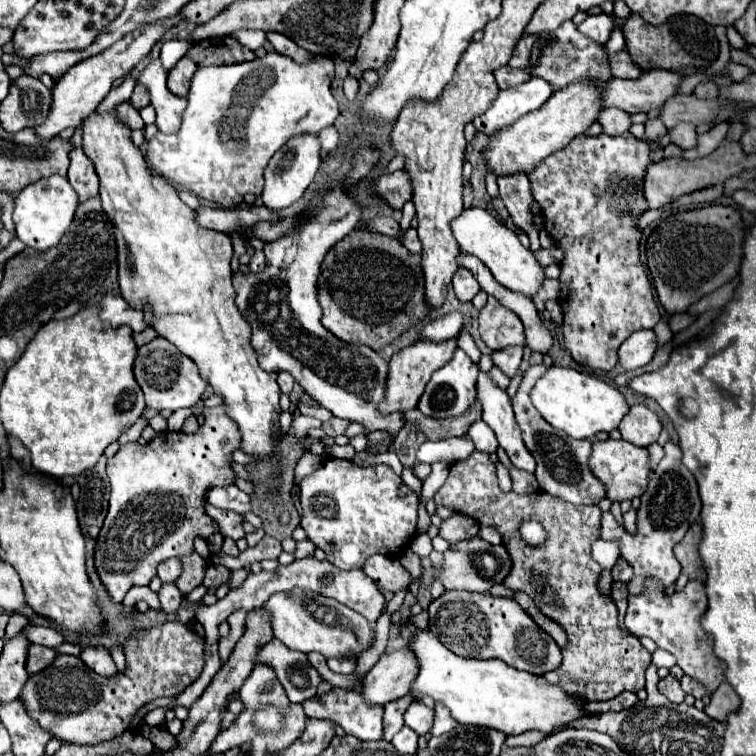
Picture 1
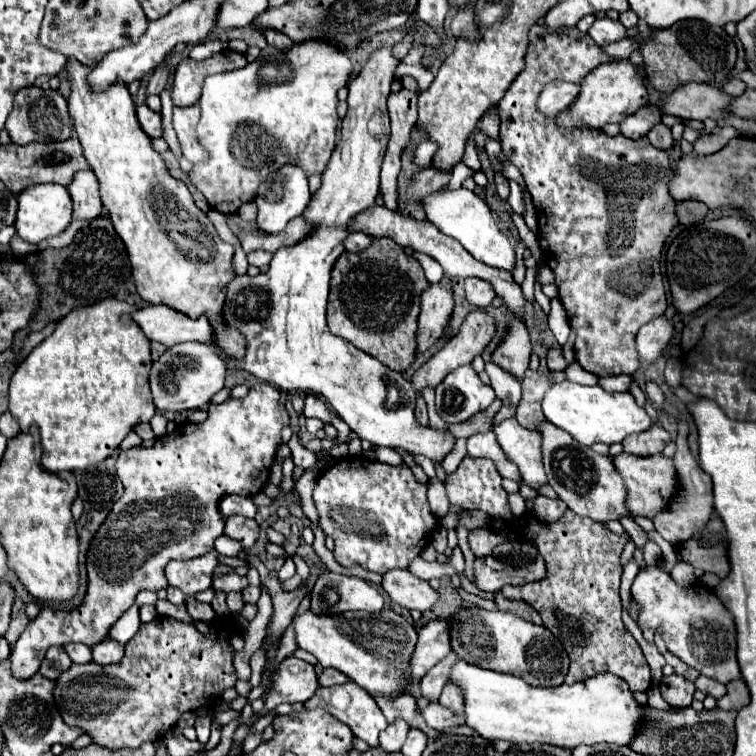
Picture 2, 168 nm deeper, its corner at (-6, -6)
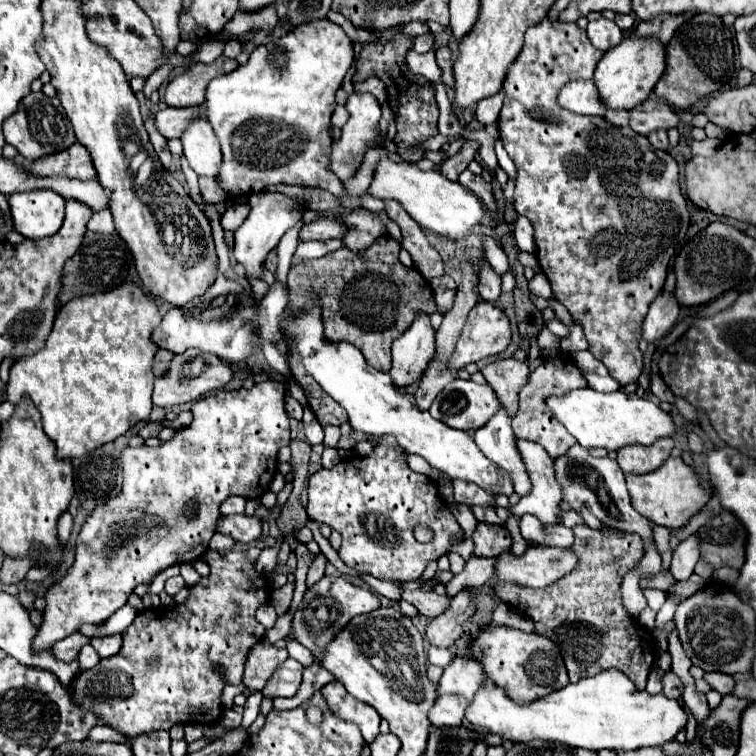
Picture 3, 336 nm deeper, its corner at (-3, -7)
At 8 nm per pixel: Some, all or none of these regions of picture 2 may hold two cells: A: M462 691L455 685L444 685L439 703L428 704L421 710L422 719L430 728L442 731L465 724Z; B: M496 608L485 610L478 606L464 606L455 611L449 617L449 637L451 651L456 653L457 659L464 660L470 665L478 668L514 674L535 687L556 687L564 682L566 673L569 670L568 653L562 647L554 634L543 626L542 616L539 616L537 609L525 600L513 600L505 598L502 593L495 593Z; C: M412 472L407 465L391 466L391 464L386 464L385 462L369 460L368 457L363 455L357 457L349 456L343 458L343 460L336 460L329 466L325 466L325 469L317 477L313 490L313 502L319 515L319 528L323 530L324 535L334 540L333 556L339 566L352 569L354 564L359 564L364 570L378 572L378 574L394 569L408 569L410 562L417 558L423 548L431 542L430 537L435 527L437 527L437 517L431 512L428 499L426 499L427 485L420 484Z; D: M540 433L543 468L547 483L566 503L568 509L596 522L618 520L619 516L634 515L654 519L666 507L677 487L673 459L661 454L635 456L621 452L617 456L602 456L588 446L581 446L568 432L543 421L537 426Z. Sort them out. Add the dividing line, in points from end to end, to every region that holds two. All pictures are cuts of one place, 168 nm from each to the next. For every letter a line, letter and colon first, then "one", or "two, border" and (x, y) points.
A: two, border (438, 703), (454, 712), (462, 714)
B: two, border (496, 607), (511, 611), (529, 621), (542, 625)
C: one
D: two, border (612, 457), (613, 466), (625, 488), (625, 507), (633, 515)

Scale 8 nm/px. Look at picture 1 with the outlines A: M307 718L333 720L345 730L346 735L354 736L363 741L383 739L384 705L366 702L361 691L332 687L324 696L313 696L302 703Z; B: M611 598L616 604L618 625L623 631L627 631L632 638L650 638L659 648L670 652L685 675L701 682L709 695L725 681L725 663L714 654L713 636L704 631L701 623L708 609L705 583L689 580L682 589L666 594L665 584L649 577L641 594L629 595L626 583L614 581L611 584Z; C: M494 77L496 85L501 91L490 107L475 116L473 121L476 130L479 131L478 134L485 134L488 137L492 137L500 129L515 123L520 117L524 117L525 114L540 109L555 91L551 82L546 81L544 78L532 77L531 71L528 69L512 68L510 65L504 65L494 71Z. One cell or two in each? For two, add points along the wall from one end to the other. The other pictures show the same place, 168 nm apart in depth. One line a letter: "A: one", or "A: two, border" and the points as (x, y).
A: one
B: two, border (628, 594), (626, 611), (622, 621), (627, 630)
C: two, border (533, 77), (517, 85), (501, 91)

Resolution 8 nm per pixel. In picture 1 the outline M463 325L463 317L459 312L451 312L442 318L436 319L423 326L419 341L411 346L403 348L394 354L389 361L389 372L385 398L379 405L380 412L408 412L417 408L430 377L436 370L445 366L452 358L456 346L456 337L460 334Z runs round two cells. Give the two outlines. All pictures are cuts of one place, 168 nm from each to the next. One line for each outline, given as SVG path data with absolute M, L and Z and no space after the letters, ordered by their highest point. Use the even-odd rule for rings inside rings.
M451 312L423 326L419 341L433 340L433 342L450 341L456 339L463 325L463 317L459 312Z
M454 338L443 342L433 342L433 340L418 341L394 354L389 361L385 398L379 405L380 412L399 411L404 413L417 408L430 377L453 358L455 350L459 348L456 344Z

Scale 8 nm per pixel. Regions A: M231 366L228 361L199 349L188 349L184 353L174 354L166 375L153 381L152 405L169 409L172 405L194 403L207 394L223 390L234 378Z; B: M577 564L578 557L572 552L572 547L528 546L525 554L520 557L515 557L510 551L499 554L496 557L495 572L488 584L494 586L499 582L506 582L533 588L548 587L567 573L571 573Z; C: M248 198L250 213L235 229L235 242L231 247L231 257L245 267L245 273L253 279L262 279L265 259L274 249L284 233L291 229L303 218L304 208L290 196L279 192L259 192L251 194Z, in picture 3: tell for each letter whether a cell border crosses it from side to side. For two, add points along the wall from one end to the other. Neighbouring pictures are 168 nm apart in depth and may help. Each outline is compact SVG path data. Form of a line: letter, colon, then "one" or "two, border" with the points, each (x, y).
A: one
B: one
C: one

